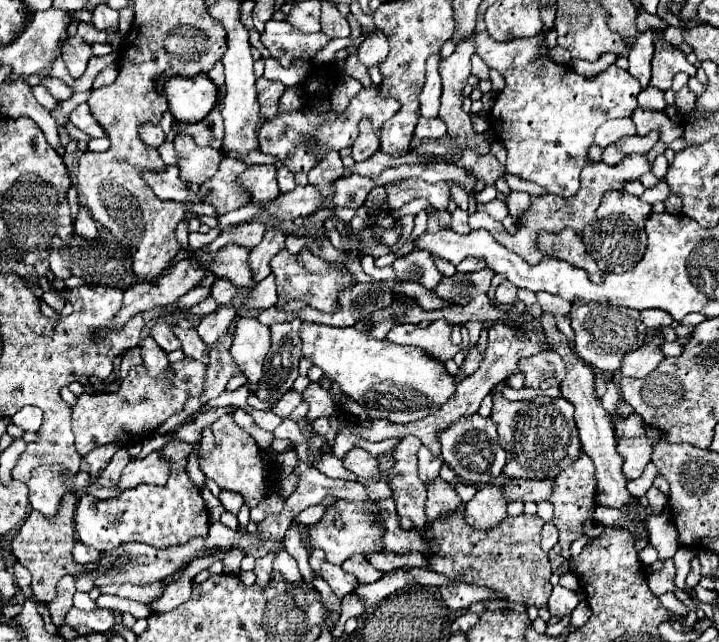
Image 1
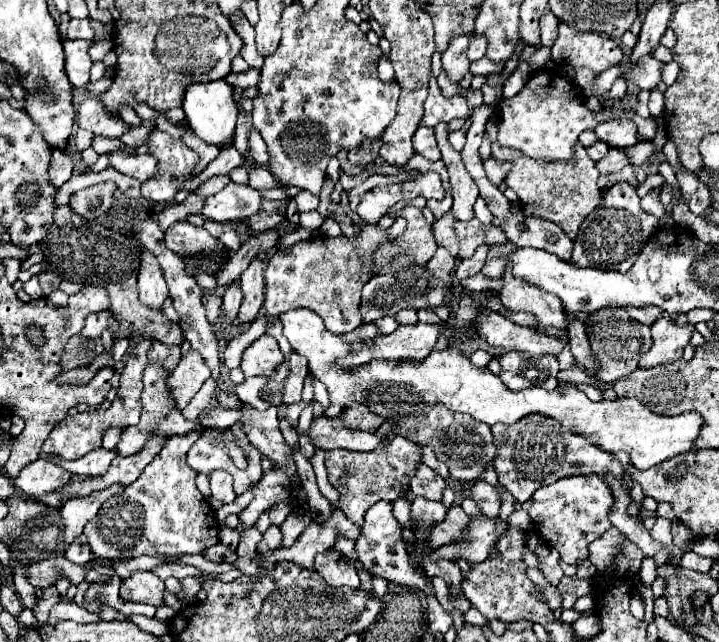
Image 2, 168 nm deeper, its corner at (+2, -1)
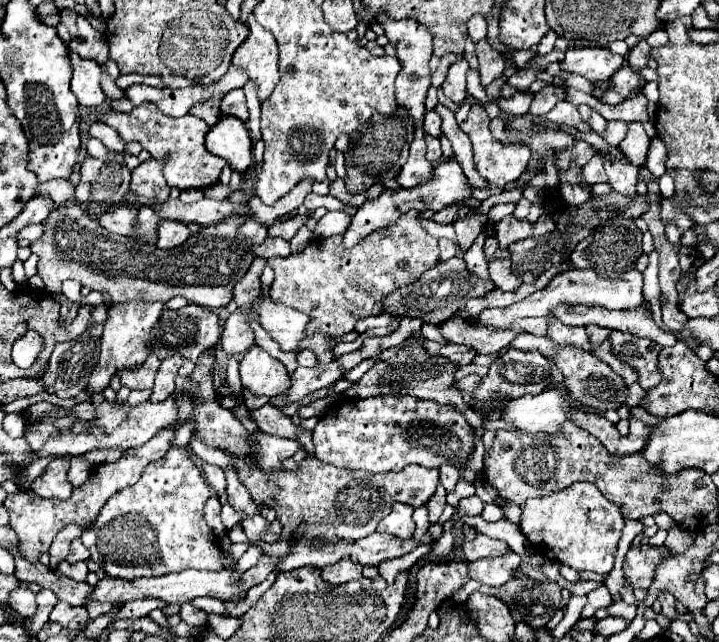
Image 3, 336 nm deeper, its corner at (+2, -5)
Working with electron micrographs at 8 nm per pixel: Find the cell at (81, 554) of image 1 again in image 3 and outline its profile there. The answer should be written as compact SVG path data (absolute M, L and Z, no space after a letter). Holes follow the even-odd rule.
M76 538L76 540L72 542L72 548L70 548L70 554L68 554L66 562L68 562L68 564L76 564L76 562L88 560L88 558L90 558L90 556L88 556L88 548L82 544L80 538Z

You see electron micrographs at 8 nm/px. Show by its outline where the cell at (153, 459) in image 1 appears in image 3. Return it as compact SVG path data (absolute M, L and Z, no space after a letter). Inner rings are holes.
M68 524L54 536L54 542L50 546L50 566L52 568L56 568L62 560L66 560L72 540L78 538L84 530L86 530L84 524Z

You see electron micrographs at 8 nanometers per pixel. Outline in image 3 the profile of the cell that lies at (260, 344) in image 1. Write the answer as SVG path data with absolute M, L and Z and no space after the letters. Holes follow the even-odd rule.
M256 344L240 360L240 378L242 386L254 396L272 398L286 394L290 388L286 368Z

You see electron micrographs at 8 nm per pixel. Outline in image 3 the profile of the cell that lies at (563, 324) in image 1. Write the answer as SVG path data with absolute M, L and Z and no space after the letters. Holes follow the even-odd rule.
M633 383L628 386L628 396L626 398L626 404L629 407L640 406L642 398L646 395L646 390L643 389L638 383Z

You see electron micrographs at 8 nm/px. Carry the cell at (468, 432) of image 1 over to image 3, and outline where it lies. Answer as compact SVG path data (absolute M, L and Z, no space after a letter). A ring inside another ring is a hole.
M374 396L374 398L358 398L346 400L344 404L334 404L316 424L314 428L314 446L316 458L322 462L354 468L366 472L390 472L400 470L406 464L420 464L426 468L440 468L442 464L452 464L456 468L464 468L468 458L474 452L474 428L466 422L462 412L454 406L438 404L434 400L420 400L414 396Z

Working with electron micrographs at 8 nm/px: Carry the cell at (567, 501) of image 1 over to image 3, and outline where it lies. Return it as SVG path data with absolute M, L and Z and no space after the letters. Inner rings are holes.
M576 482L560 492L554 492L552 496L530 498L522 504L520 530L532 544L534 552L554 562L562 562L578 572L590 570L608 574L614 564L622 528L624 518L620 514L620 508L604 498L590 482Z

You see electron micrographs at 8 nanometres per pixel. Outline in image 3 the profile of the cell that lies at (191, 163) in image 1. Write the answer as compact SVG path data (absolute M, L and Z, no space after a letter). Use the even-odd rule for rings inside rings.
M150 158L148 162L142 162L136 170L132 170L132 182L130 182L132 194L144 200L166 202L170 198L170 186L164 180L162 168L164 168L162 160Z

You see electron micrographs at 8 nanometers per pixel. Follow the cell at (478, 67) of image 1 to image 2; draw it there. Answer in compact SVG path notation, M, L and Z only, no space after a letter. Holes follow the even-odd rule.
M472 34L470 36L470 46L468 46L468 58L474 62L474 60L480 60L484 54L486 54L486 38L482 34Z

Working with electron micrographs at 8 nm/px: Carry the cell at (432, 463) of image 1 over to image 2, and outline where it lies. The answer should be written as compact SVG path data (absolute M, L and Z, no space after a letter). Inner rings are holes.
M420 464L420 468L416 470L416 474L412 476L412 482L410 482L410 492L414 496L422 496L422 498L434 500L434 502L442 502L444 488L446 488L446 482L426 464Z

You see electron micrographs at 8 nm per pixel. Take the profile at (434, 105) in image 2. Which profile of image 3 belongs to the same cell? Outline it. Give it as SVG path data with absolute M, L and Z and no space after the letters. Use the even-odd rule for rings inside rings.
M428 110L424 116L424 132L438 138L440 136L440 116L436 110Z

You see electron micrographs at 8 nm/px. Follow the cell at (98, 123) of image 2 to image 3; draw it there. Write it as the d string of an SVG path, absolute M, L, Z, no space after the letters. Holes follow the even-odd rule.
M140 104L132 112L116 112L108 110L98 116L98 122L104 122L112 126L118 136L124 142L140 142L142 148L146 148L154 158L160 158L166 162L164 166L164 176L168 186L176 186L180 190L202 190L206 186L212 186L218 182L218 176L226 164L224 158L212 156L206 146L204 146L204 134L208 132L208 124L202 118L196 116L180 116L180 118L170 118L162 114L154 104Z

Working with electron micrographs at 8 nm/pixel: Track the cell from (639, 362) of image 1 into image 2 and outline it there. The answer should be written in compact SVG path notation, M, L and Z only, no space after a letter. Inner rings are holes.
M660 316L652 324L654 344L652 344L650 352L646 352L640 358L640 366L652 368L662 362L674 362L674 360L682 358L682 352L690 344L694 330L696 330L694 324L686 322L684 326L680 326L680 324L674 324L668 316Z

